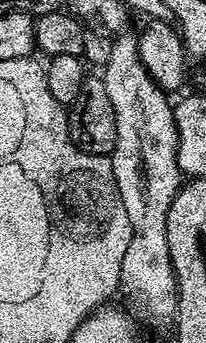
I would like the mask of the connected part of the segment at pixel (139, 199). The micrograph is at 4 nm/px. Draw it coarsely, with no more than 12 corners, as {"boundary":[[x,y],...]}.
{"boundary":[[113,39],[101,80],[109,159],[132,228],[118,284],[169,327],[178,282],[168,208],[184,182],[167,91],[138,40]]}

